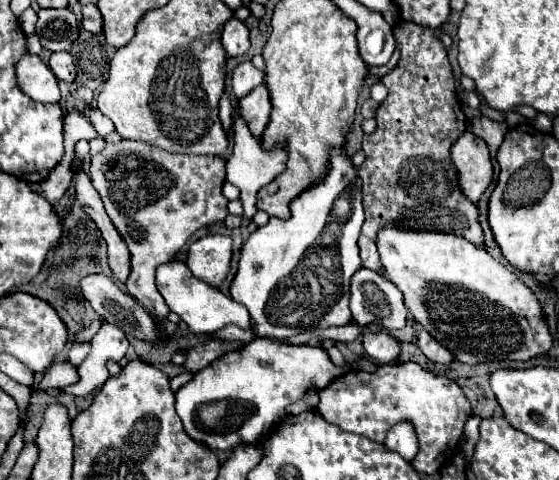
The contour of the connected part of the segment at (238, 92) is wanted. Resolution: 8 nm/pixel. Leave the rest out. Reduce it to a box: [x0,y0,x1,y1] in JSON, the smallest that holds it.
[231,60,265,98]

